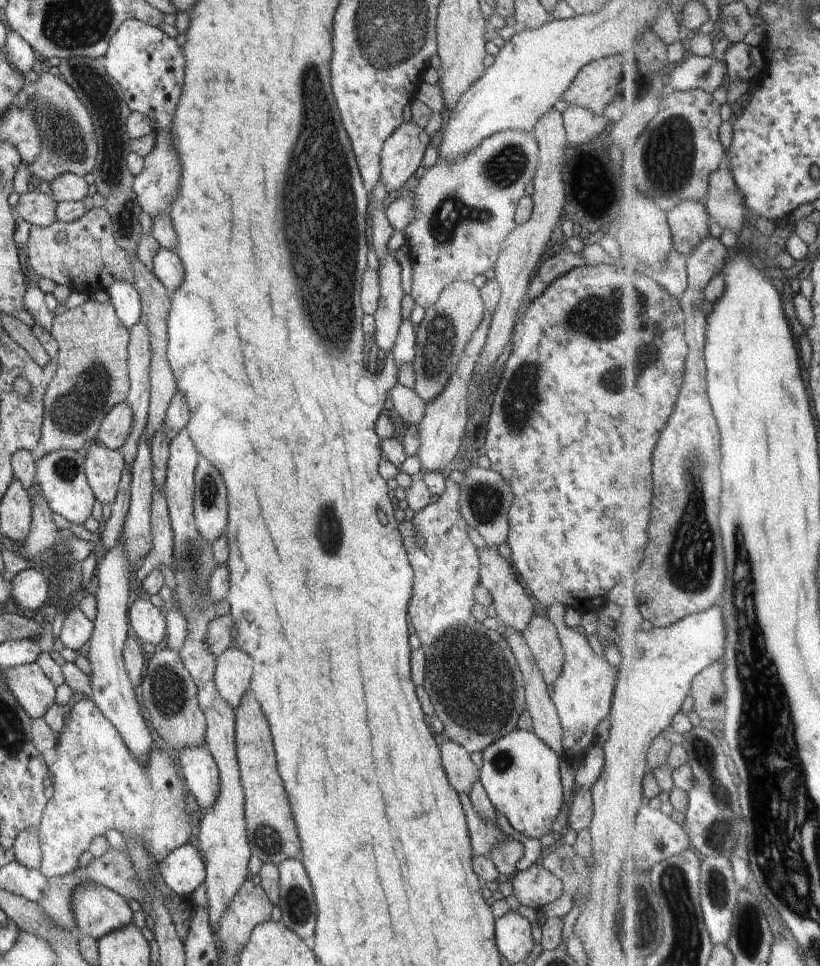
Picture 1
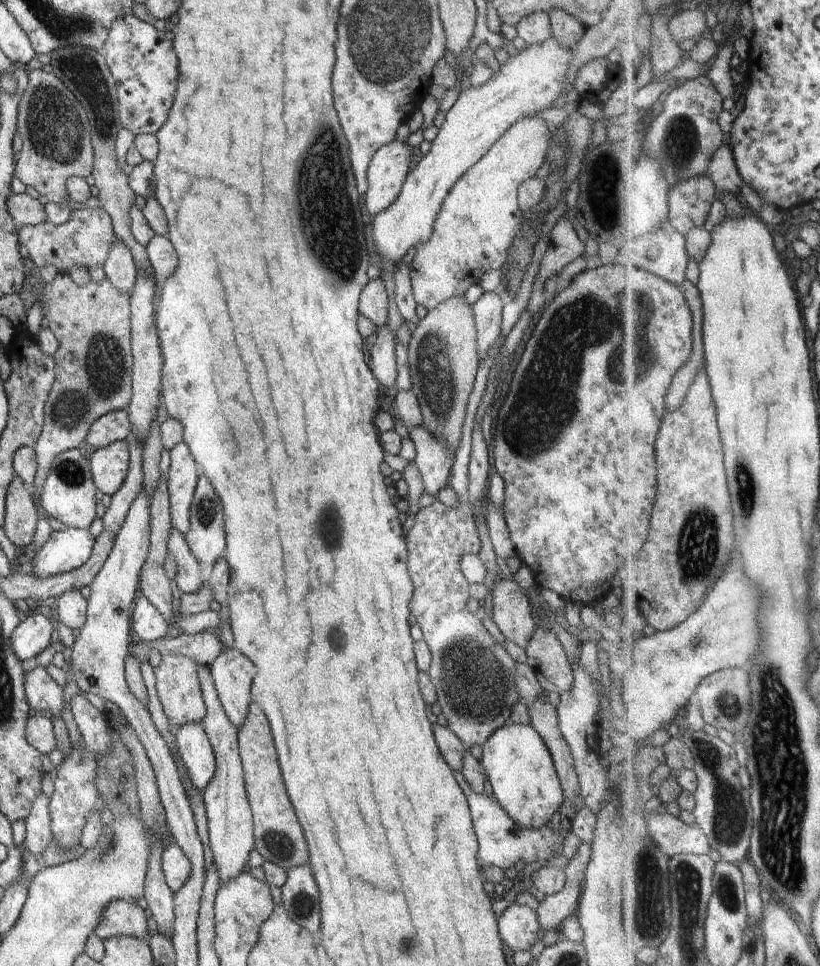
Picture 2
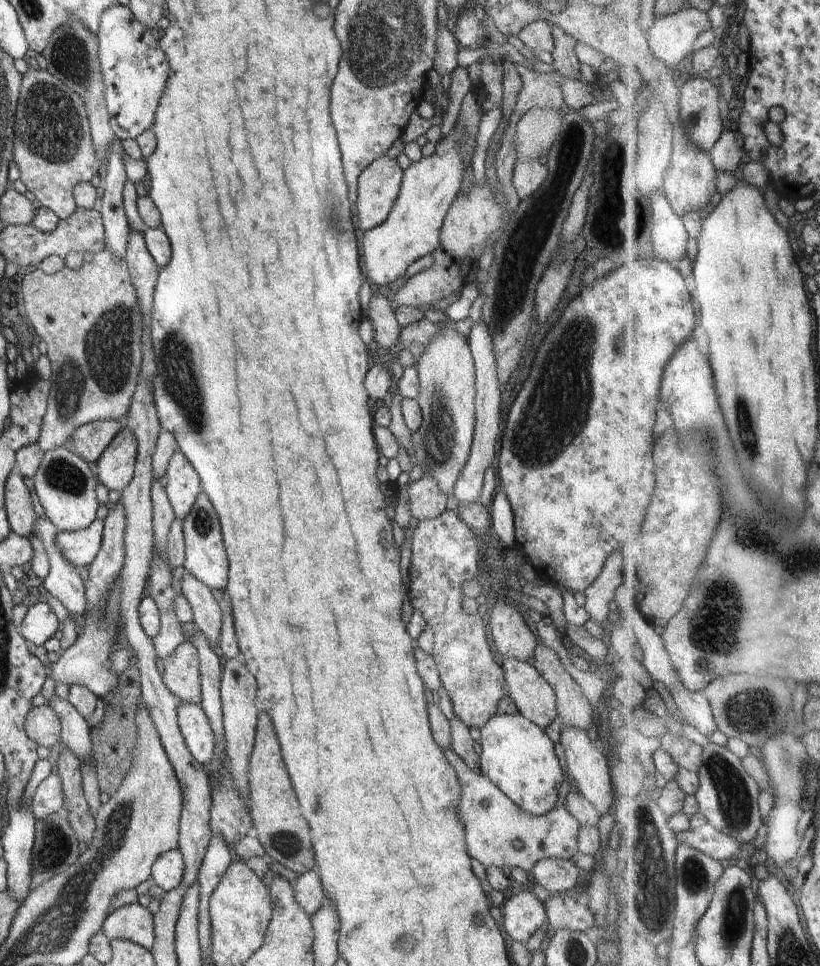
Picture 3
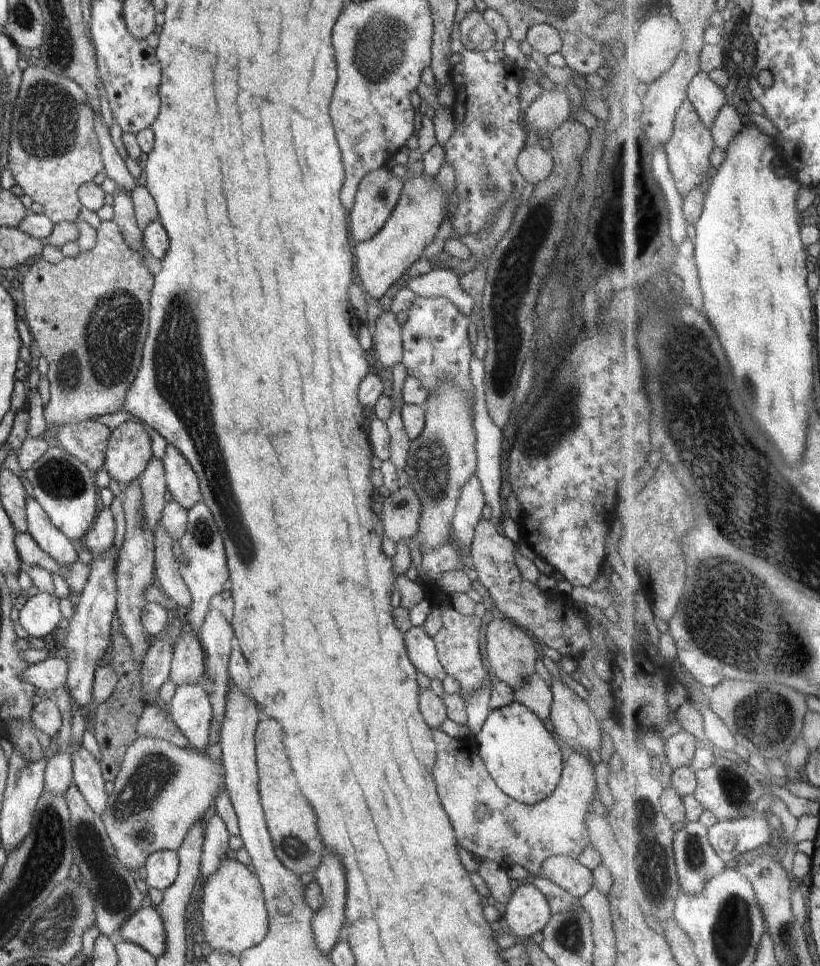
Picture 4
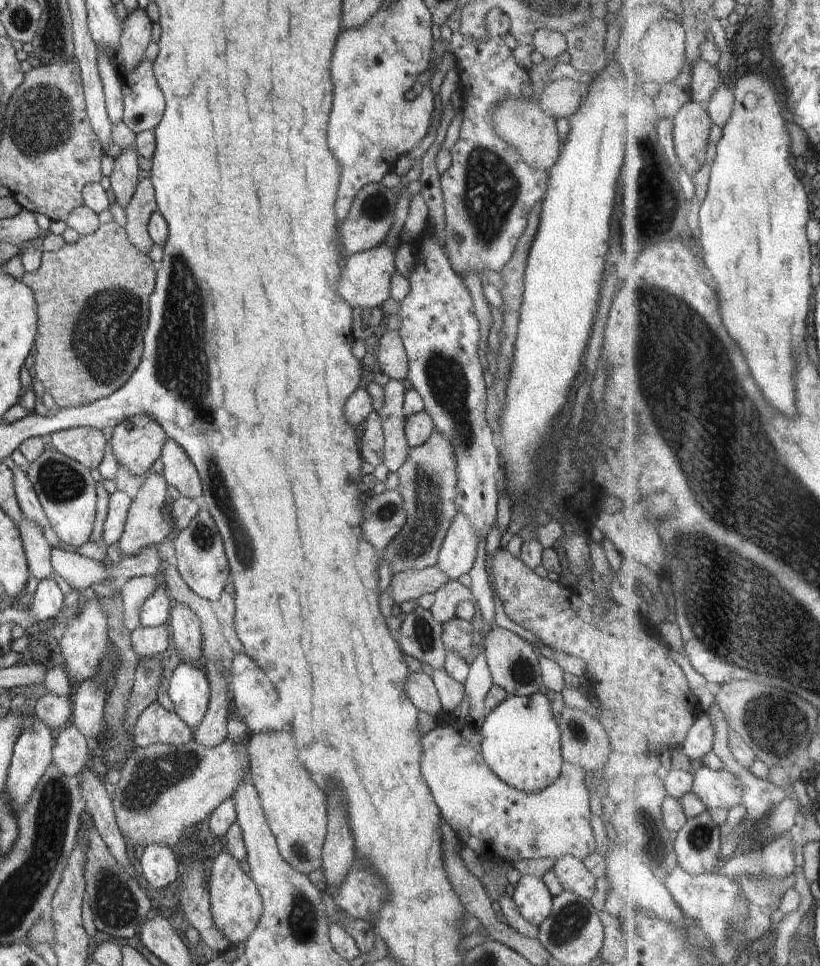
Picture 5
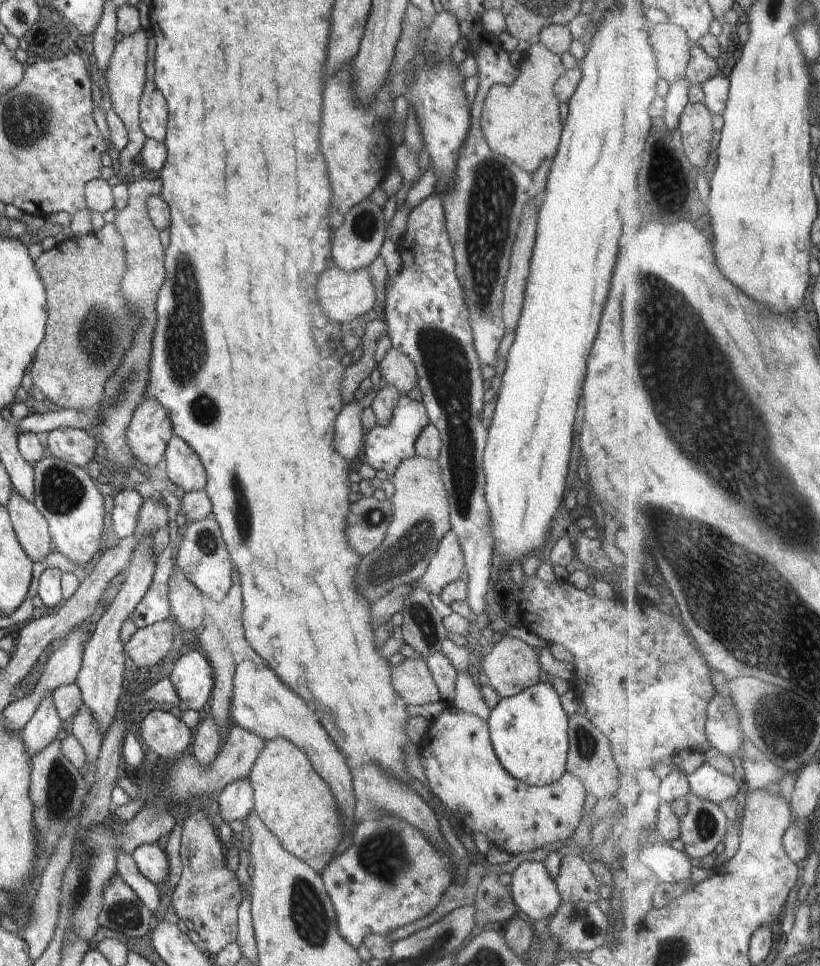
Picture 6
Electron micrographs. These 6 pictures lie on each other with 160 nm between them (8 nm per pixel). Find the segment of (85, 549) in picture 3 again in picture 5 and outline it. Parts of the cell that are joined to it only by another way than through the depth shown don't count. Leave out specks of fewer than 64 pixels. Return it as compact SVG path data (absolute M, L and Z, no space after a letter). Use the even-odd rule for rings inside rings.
M121 491L110 495L108 516L104 520L104 530L102 530L100 542L106 548L120 541L132 501L126 493Z

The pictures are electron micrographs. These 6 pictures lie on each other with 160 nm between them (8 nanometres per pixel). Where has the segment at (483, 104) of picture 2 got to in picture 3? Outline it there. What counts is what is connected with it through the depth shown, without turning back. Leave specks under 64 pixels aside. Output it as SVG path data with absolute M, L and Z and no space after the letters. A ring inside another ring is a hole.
M455 125L446 138L441 138L436 143L434 154L428 157L424 156L418 162L410 164L403 171L400 195L390 214L388 214L386 221L380 226L365 232L362 240L364 275L371 284L376 284L379 288L388 286L391 282L398 280L400 276L404 276L407 268L413 262L431 254L440 246L440 230L442 230L446 212L450 210L450 206L454 204L459 194L462 178L464 178L464 170L467 167L466 162L464 162L464 156L462 156L462 142L460 142L460 138L462 138L462 128Z

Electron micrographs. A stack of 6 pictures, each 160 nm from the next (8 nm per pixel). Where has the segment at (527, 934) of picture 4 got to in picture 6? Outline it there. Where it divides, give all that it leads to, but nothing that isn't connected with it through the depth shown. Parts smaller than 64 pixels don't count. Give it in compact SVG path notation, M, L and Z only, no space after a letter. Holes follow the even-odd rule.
M533 860L519 864L511 874L511 884L508 888L519 913L539 926L555 915L562 904L555 881L548 875L543 862Z

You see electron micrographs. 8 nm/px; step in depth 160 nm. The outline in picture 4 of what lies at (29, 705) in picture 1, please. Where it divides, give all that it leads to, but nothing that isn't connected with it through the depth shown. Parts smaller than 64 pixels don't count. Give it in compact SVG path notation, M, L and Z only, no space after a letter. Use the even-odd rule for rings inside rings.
M78 742L78 746L74 746L72 752L74 752L72 754L73 784L80 790L92 812L102 818L108 795L104 790L106 781L102 777L101 766L81 742Z

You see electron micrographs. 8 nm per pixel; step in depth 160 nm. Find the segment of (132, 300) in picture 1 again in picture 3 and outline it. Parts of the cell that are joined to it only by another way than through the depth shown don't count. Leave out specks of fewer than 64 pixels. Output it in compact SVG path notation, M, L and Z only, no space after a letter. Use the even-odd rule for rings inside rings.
M115 138L110 144L108 172L106 178L102 180L104 192L102 192L102 208L99 212L105 229L105 246L118 260L126 257L126 244L130 232L123 204L122 188L126 184L127 175L122 164L122 152L122 141Z

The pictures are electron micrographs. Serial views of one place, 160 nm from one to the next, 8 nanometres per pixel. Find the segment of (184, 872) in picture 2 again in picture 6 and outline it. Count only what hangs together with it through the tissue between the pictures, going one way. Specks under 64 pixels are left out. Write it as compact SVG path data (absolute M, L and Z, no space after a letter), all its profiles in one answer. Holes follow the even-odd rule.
M157 843L138 846L131 855L138 871L154 885L158 885L169 876L169 863L166 852Z

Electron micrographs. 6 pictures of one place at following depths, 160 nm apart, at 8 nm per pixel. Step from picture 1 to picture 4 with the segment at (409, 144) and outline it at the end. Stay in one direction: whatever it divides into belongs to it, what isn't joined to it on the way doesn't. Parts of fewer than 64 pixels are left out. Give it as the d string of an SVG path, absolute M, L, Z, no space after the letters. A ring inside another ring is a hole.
M386 166L365 174L358 185L348 225L356 241L372 238L388 220L403 189L403 180Z

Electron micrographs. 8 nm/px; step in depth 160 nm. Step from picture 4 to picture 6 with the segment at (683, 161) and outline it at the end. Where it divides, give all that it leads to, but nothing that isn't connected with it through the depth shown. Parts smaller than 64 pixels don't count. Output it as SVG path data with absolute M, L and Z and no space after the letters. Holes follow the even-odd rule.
M704 103L688 104L681 118L681 134L688 158L696 168L706 168L713 154L714 114Z

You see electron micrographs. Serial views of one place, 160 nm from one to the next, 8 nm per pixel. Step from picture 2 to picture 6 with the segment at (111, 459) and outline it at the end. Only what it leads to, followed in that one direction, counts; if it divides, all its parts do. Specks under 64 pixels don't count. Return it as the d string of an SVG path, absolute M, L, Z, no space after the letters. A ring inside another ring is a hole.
M147 395L134 410L132 420L126 428L126 442L134 459L156 473L164 461L168 442L174 436L170 420L170 410L166 410L156 398Z

